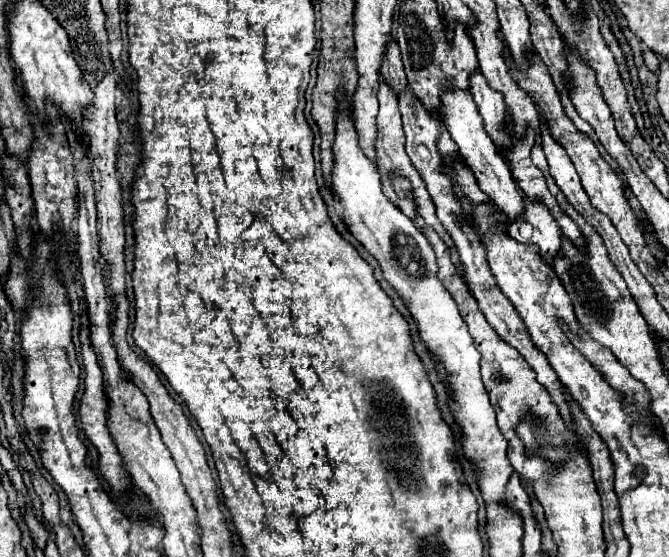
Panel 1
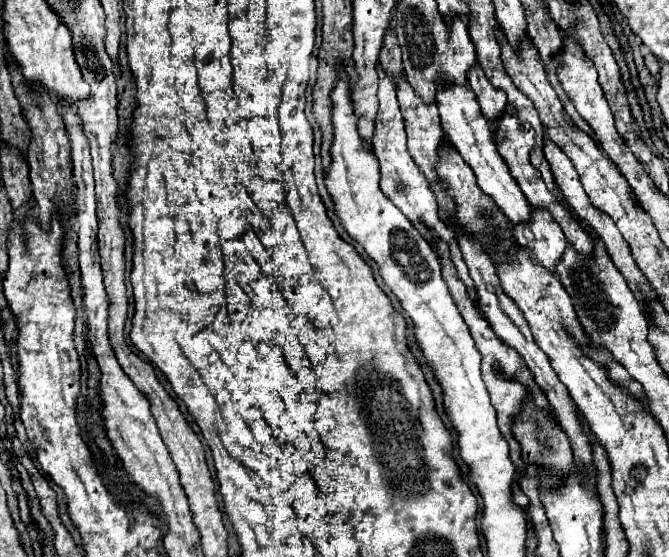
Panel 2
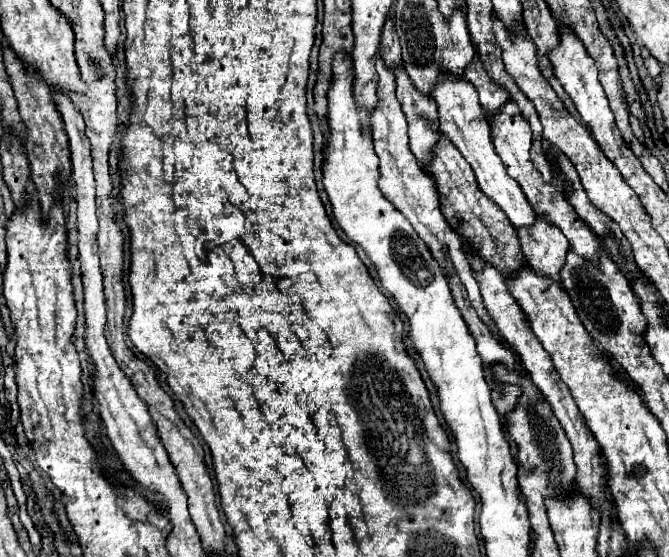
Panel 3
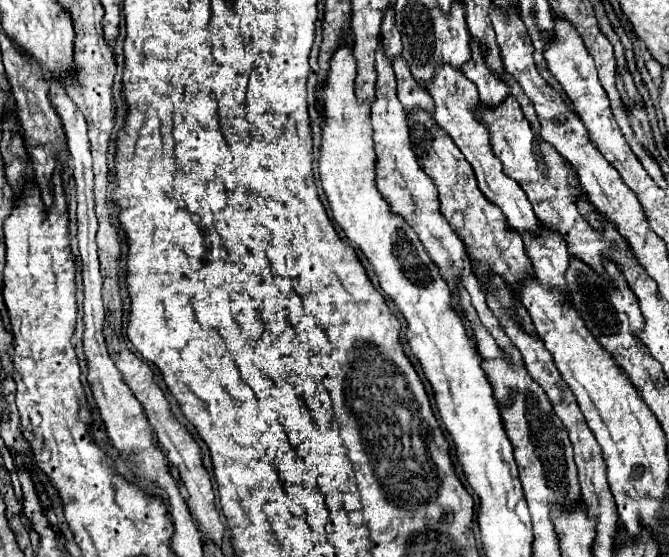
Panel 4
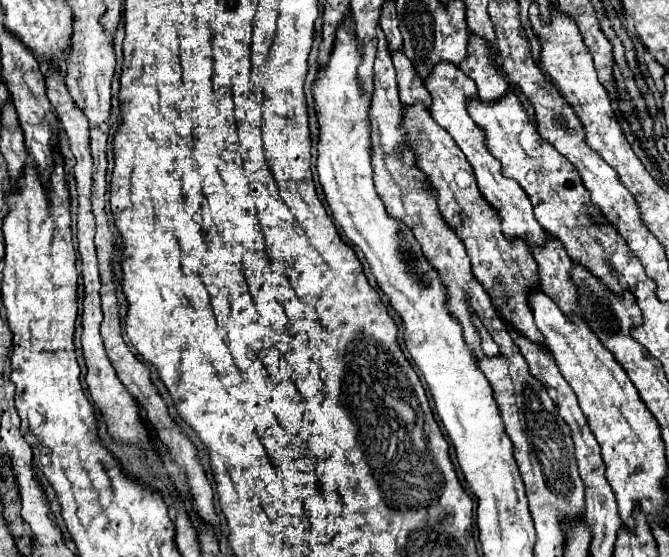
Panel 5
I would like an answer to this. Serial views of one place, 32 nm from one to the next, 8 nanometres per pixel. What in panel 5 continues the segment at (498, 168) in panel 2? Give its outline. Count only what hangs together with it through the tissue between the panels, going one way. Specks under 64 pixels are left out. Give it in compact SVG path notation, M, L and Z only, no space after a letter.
M442 60L442 62L438 62L432 68L428 78L424 78L424 86L428 88L428 92L432 96L432 108L430 108L432 118L456 140L456 144L466 154L468 162L474 168L476 182L478 182L478 188L480 188L484 200L492 208L496 208L500 218L502 218L502 232L504 232L504 236L508 236L510 240L520 238L520 240L524 240L526 244L532 244L532 246L544 246L544 242L548 240L548 234L536 222L534 212L532 212L532 204L530 204L526 192L514 180L508 180L508 178L502 176L500 162L488 152L488 148L484 144L484 132L476 126L476 122L470 118L470 114L466 110L466 102L470 98L478 96L474 80L468 78L460 68L456 68L456 64Z

